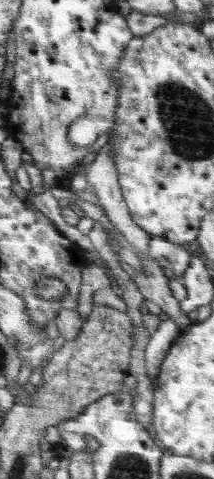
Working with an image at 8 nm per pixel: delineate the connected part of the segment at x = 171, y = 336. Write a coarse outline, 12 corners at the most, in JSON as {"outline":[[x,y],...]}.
{"outline":[[163,316],[145,347],[151,379],[179,336],[177,323]]}

